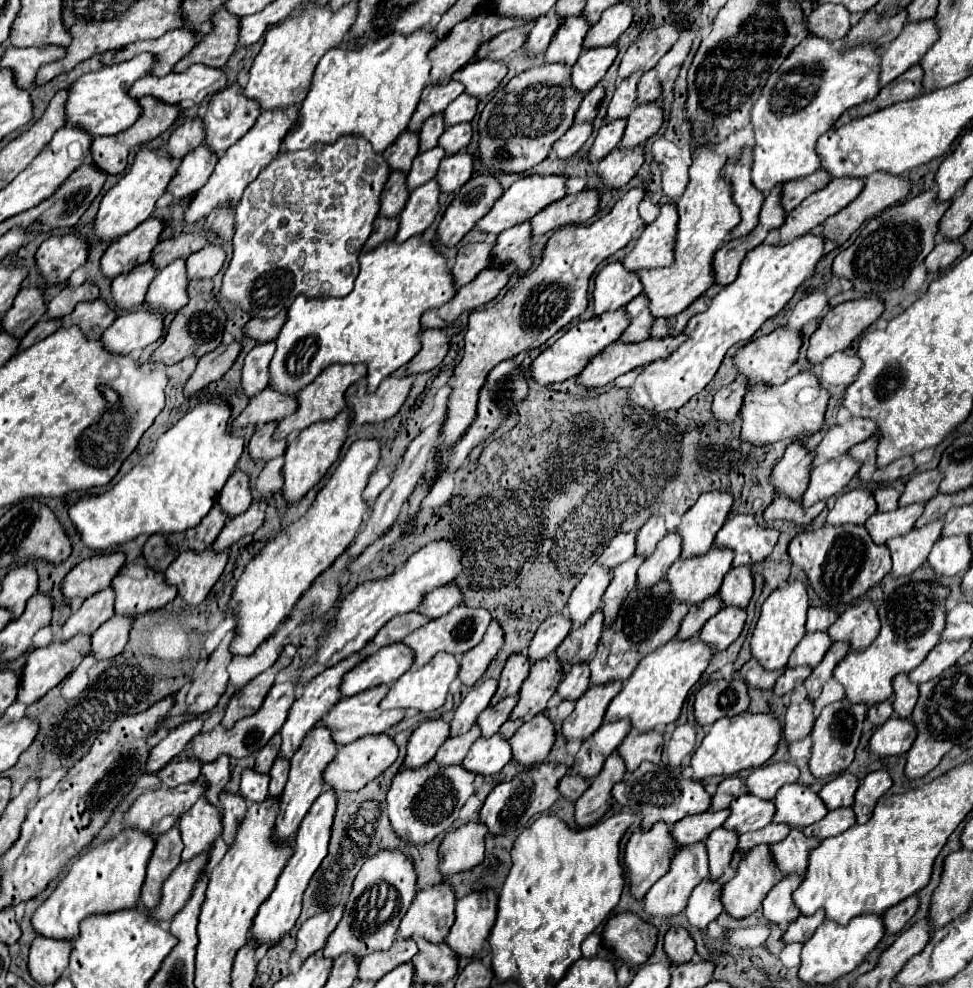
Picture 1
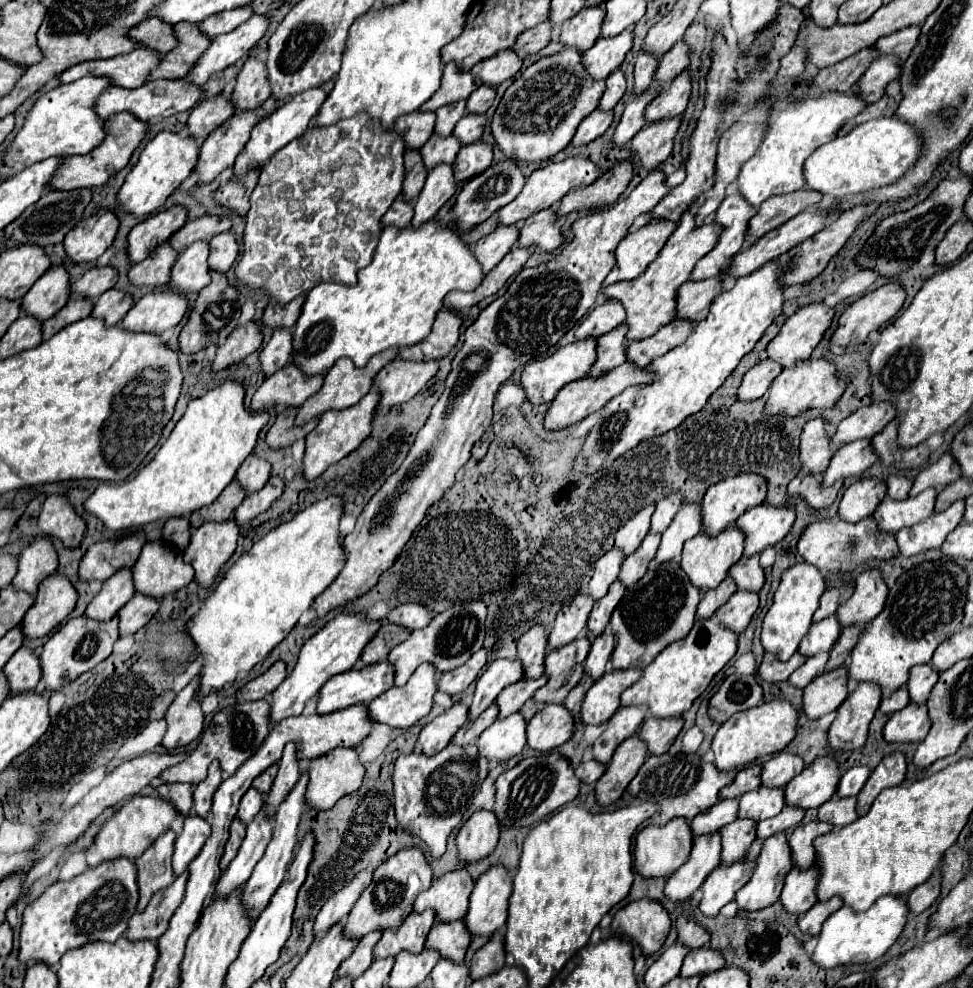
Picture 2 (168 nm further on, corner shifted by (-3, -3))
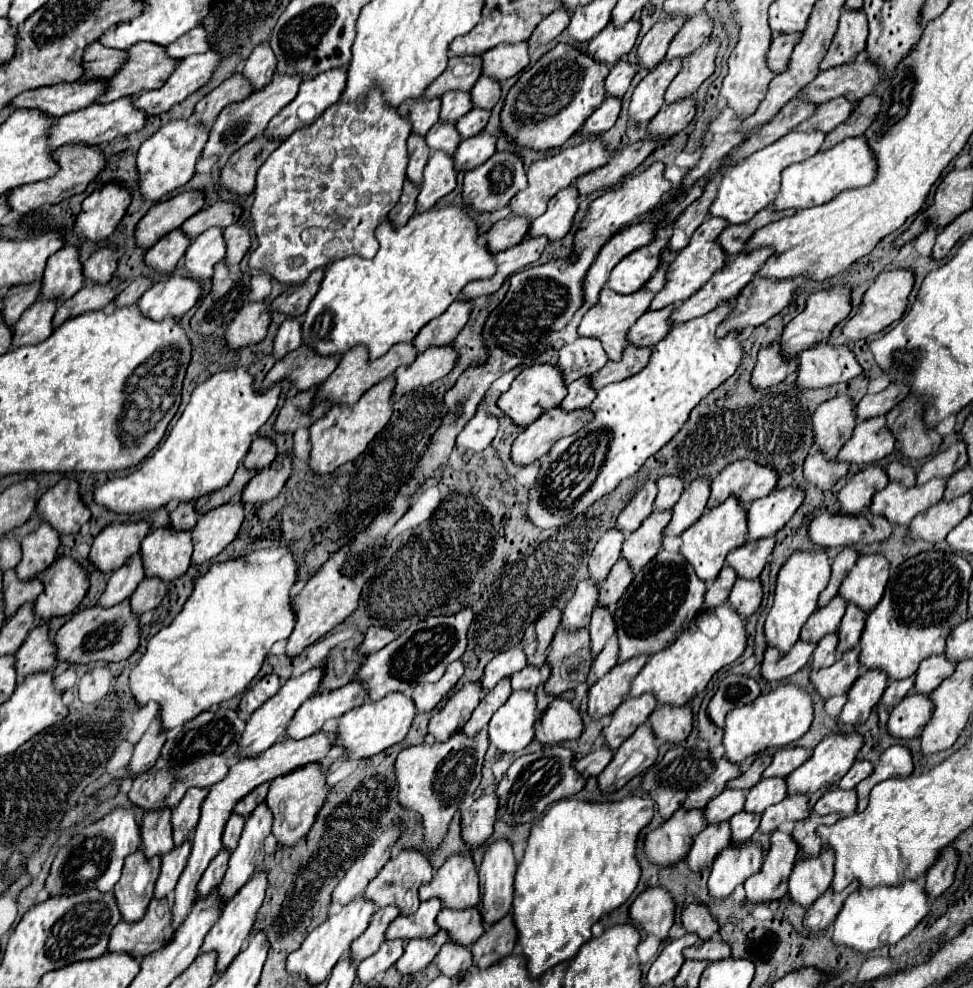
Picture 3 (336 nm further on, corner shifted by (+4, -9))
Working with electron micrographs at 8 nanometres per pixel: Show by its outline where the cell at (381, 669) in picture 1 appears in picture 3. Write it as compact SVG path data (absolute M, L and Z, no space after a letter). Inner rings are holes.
M355 681L347 683L345 687L339 687L337 691L313 695L309 697L309 701L305 701L305 705L301 705L301 709L297 709L293 721L285 729L285 737L309 737L317 733L323 727L323 723L359 707L365 699L365 689L361 689L361 685L357 685Z

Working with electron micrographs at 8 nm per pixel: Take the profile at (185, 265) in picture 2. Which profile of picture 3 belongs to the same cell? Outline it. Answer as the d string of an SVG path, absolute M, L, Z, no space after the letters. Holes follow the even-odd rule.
M211 227L205 233L201 233L187 249L183 261L189 269L189 275L207 281L213 275L213 267L225 257L225 239L223 229Z

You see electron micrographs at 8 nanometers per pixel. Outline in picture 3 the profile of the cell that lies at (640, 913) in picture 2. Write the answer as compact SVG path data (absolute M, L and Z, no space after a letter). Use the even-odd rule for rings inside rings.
M649 887L633 901L629 913L647 933L665 941L675 921L675 901L663 887Z

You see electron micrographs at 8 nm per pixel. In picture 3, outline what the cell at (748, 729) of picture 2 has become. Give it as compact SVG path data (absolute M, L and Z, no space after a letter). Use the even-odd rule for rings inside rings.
M781 683L767 695L759 695L753 703L737 707L729 711L725 721L725 757L733 763L741 763L749 755L761 753L771 747L785 747L799 737L803 737L813 721L813 699L811 695L795 685L795 683Z

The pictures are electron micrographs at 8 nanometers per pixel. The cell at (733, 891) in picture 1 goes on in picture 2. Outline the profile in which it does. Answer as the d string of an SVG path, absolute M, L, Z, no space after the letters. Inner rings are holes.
M784 833L764 841L756 861L752 879L738 891L736 901L742 911L760 911L774 905L784 887L784 879L792 869L788 839Z

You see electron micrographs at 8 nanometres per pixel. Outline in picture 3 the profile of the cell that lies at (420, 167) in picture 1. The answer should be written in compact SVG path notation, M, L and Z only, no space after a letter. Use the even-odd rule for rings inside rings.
M439 119L433 125L433 129L429 129L429 133L425 135L425 141L427 141L431 153L445 151L445 153L453 155L455 149L457 149L457 145L459 145L459 141L461 141L461 137L459 137L459 133L455 129L455 123Z

